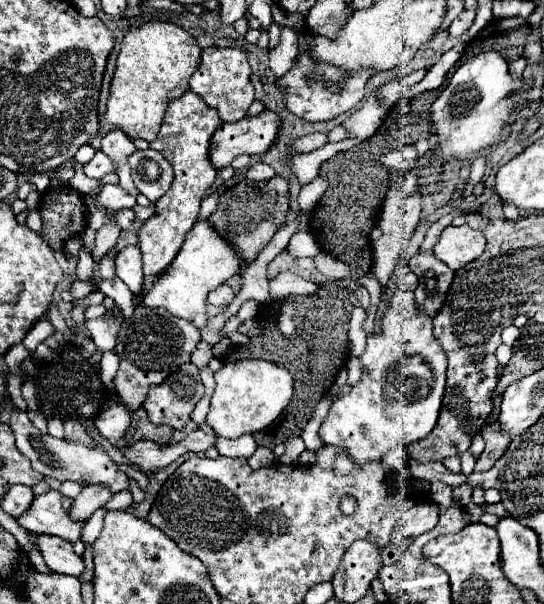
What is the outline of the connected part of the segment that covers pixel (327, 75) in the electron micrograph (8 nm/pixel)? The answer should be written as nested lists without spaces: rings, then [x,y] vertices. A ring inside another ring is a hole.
[[[301,54],[299,62],[283,78],[279,78],[277,86],[283,94],[285,106],[295,116],[307,122],[323,122],[323,120],[333,120],[335,116],[355,108],[363,100],[365,84],[371,76],[373,72],[357,72],[357,76],[349,76],[349,72],[331,68],[331,64],[317,64],[309,60],[307,54]]]

